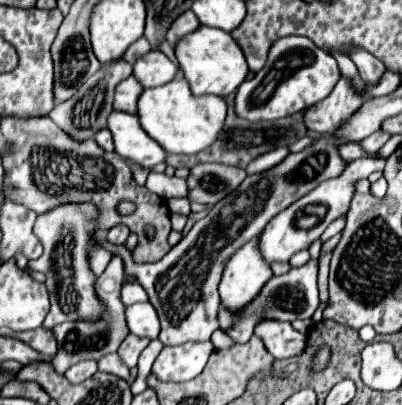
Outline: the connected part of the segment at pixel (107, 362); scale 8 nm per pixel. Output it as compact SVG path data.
M108 354L108 356L100 358L100 362L98 362L98 370L102 370L102 372L110 372L110 374L114 374L114 376L126 380L128 384L132 384L132 382L136 380L136 376L130 374L130 368L118 358L118 354Z

